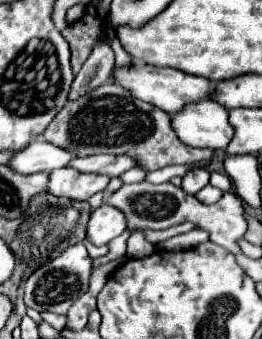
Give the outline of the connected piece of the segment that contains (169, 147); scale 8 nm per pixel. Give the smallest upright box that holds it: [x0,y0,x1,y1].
[42,83,214,171]

